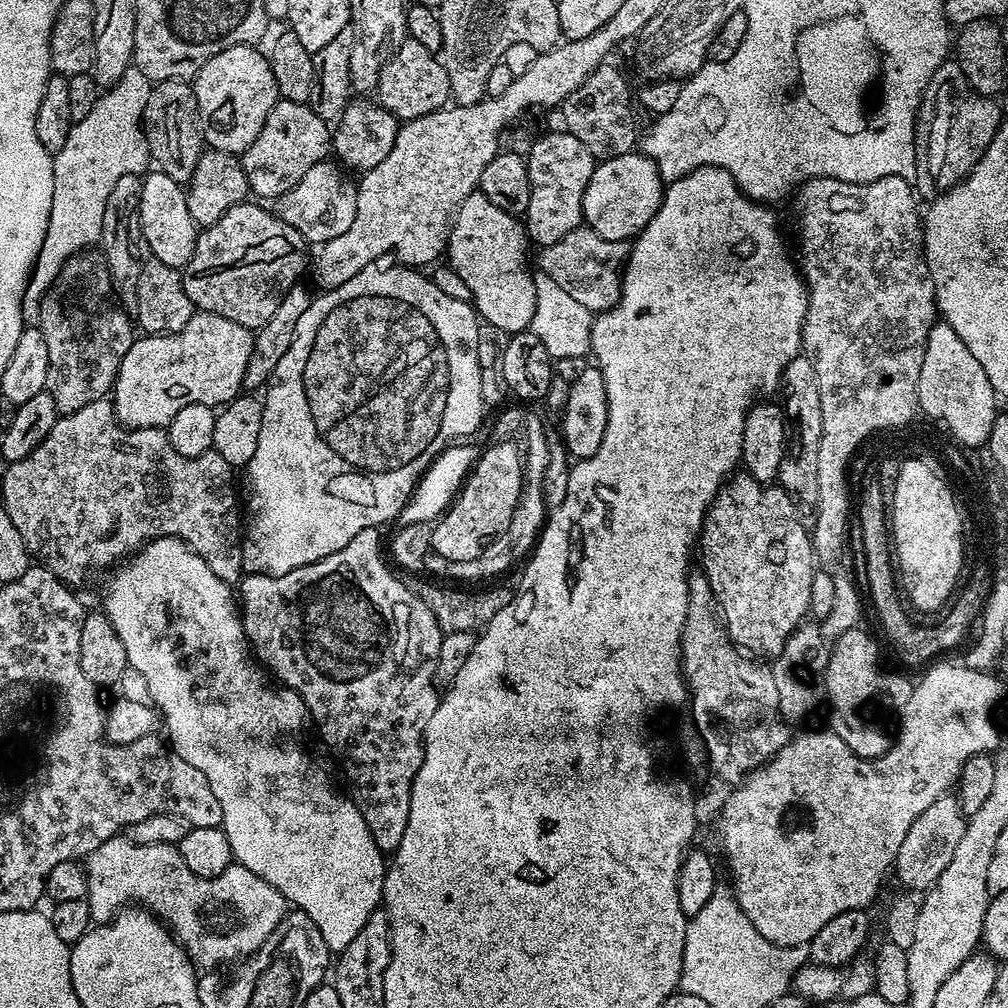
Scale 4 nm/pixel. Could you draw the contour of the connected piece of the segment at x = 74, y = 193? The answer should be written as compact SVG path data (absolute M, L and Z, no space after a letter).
M134 66L122 74L122 78L111 88L101 91L94 102L94 110L86 114L86 118L75 121L66 134L66 142L62 150L54 153L52 165L54 166L54 198L50 206L50 222L46 230L46 238L42 242L42 250L38 254L36 263L30 273L30 279L24 290L22 311L25 317L32 318L40 311L42 298L50 290L50 286L58 278L64 263L76 252L82 252L93 247L96 239L105 235L104 215L110 198L110 190L114 188L114 182L118 178L129 174L144 174L148 164L150 168L150 157L148 154L148 143L144 137L144 111L146 102L150 102L150 90L153 81L142 74Z

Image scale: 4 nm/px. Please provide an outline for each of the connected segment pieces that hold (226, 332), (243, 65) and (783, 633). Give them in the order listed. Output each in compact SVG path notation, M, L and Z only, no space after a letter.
M197 311L181 332L144 334L141 337L141 340L140 337L133 339L116 375L114 407L117 419L124 427L164 428L183 407L191 404L223 406L241 395L246 362L250 362L256 341L253 329L238 326L238 322L230 322L230 318L218 314Z
M251 44L230 46L214 58L210 58L194 77L196 105L200 115L200 131L208 148L223 152L243 154L254 138L262 134L270 110L280 99L280 91L274 82L271 59Z
M736 474L721 488L719 494L713 498L708 511L704 514L704 526L700 530L698 541L698 560L700 556L701 562L704 563L702 565L702 571L708 577L710 590L716 599L716 606L724 621L724 627L728 629L728 636L737 648L756 658L775 658L780 655L792 632L800 624L804 623L806 617L809 615L809 608L811 606L811 580L814 573L814 566L812 566L812 564L814 565L812 537L806 524L804 528L803 522L800 521L800 516L796 513L795 507L797 508L797 505L794 503L793 497L789 496L783 488L779 486L765 486L750 475Z

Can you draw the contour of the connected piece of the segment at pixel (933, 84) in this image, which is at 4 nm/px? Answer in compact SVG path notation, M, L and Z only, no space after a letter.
M945 62L934 70L916 109L917 165L936 190L953 188L986 154L986 146L990 146L1001 123L999 103L993 97L979 96L966 82L959 64Z

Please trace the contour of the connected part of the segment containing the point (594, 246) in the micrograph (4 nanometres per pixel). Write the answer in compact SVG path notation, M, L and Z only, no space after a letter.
M581 226L558 238L558 242L539 249L538 255L545 278L556 287L553 289L575 298L580 305L586 306L586 310L599 314L609 312L620 300L622 269L629 251L629 241L607 240L593 228Z

